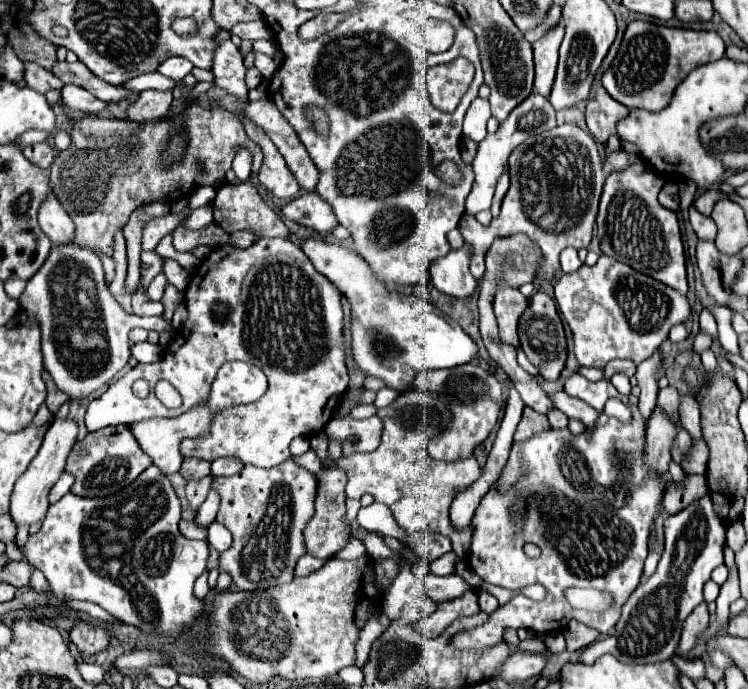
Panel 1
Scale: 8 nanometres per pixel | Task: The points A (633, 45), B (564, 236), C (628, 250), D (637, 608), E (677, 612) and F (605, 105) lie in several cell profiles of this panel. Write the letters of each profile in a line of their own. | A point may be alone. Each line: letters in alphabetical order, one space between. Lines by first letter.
A
B
C
D E
F

